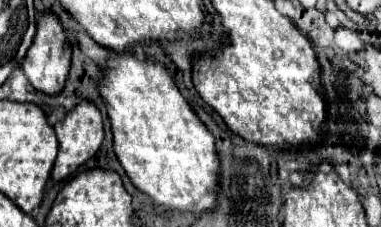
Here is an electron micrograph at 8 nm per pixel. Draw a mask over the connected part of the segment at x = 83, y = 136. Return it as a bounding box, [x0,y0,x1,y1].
[52,99,104,181]

